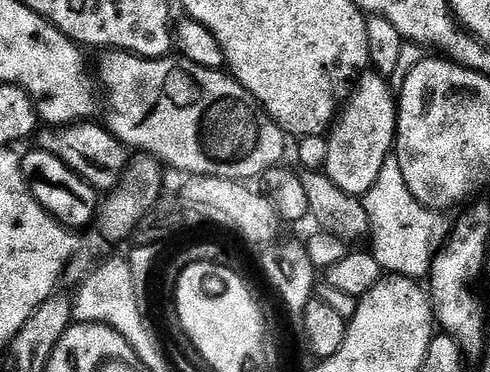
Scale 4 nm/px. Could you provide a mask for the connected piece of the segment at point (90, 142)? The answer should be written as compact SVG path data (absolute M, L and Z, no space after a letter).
M92 122L41 127L38 132L38 137L40 136L39 151L57 156L74 175L80 176L91 188L111 190L116 187L120 175L124 172L124 166L130 159L129 153L126 151L125 145L121 144L103 123L88 123Z

